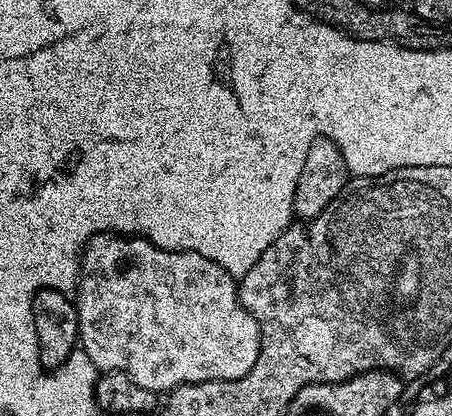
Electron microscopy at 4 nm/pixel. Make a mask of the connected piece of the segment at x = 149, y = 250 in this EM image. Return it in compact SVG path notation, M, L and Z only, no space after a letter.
M99 234L92 236L82 250L82 258L78 269L78 287L76 289L78 306L78 338L81 351L92 358L92 362L102 372L123 372L136 382L136 386L144 386L144 390L152 390L156 394L169 394L181 384L195 384L209 380L235 380L244 378L252 366L256 366L256 358L260 354L260 326L238 297L238 285L235 277L229 276L216 262L204 258L195 252L169 252L140 236L123 236L121 234Z

